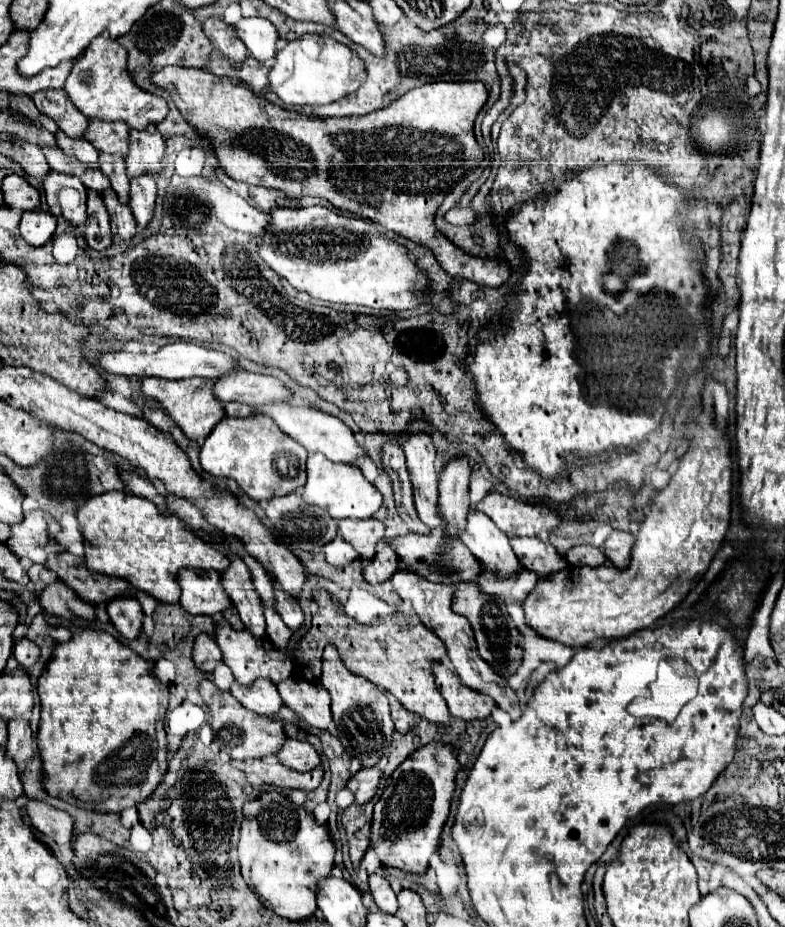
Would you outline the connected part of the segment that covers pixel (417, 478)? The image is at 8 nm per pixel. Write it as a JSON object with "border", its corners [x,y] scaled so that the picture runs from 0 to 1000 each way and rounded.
{"border":[[[520,466],[515,490],[527,526],[532,557],[545,570],[561,570],[563,557],[558,552],[558,511],[553,505],[555,485],[550,470],[545,466]]]}

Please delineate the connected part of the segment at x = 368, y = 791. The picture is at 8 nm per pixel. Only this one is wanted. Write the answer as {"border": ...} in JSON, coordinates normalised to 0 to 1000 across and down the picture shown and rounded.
{"border":[[[471,826],[471,828],[461,828],[448,841],[443,841],[443,850],[448,852],[454,867],[466,867],[479,859],[479,852],[484,848],[484,828],[482,826]]]}

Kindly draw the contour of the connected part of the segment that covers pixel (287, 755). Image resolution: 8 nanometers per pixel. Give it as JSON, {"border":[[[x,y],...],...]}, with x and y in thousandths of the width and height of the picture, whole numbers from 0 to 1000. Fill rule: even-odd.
{"border":[[[364,798],[359,809],[352,813],[359,824],[380,831],[380,833],[395,833],[408,824],[408,816],[403,807],[395,800],[387,798]]]}

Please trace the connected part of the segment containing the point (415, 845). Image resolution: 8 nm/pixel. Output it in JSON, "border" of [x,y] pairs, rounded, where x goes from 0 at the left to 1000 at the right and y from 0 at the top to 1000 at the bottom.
{"border":[[[548,800],[532,807],[504,828],[499,844],[489,850],[476,869],[476,889],[471,900],[471,913],[479,919],[504,919],[494,930],[497,934],[522,943],[543,941],[545,926],[558,915],[561,898],[571,882],[578,841],[586,828],[589,824],[583,822],[581,807],[566,800]]]}

